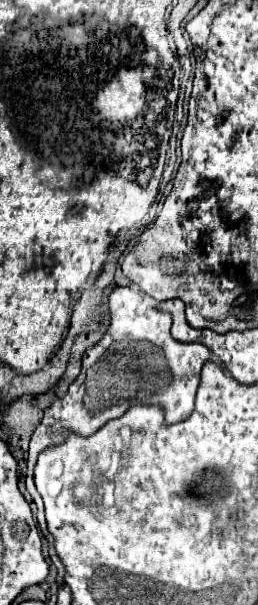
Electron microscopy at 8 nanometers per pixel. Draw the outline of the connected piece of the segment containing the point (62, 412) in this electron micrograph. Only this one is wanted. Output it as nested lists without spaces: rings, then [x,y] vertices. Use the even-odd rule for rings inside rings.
[[[116,287],[110,293],[110,329],[102,341],[84,355],[82,373],[70,385],[62,399],[56,399],[44,409],[42,423],[30,439],[28,455],[28,477],[26,489],[38,505],[38,525],[50,541],[50,559],[58,567],[58,579],[64,577],[64,565],[54,549],[54,539],[44,523],[44,509],[40,493],[34,487],[34,467],[38,453],[52,443],[62,443],[64,435],[76,433],[80,437],[94,435],[106,421],[124,415],[132,405],[160,405],[164,411],[166,425],[188,419],[194,409],[194,397],[200,381],[200,371],[206,361],[214,355],[200,343],[180,343],[170,335],[170,315],[156,307],[144,305],[144,293],[134,287]],[[114,353],[120,353],[120,375],[118,365],[114,367]]]

